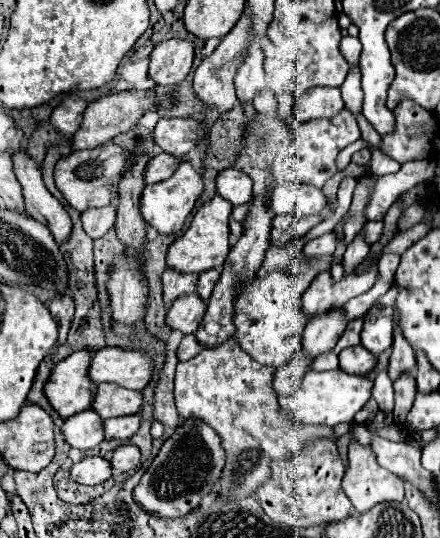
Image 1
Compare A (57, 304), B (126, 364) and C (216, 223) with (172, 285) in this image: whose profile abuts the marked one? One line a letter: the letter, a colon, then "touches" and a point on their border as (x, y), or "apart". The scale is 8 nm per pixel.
A: apart
B: apart
C: touches (180, 272)

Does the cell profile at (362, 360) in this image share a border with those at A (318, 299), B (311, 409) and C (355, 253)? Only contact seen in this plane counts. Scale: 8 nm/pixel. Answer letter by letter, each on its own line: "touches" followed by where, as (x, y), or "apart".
A: apart
B: touches (352, 373)
C: apart

